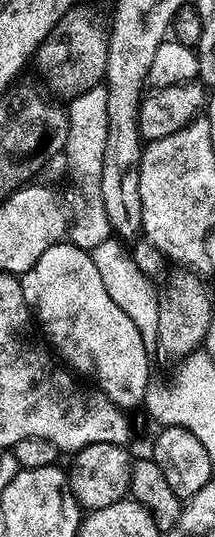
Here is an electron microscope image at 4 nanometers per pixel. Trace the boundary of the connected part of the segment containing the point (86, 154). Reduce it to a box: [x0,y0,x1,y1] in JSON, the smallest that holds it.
[63,86,112,251]

